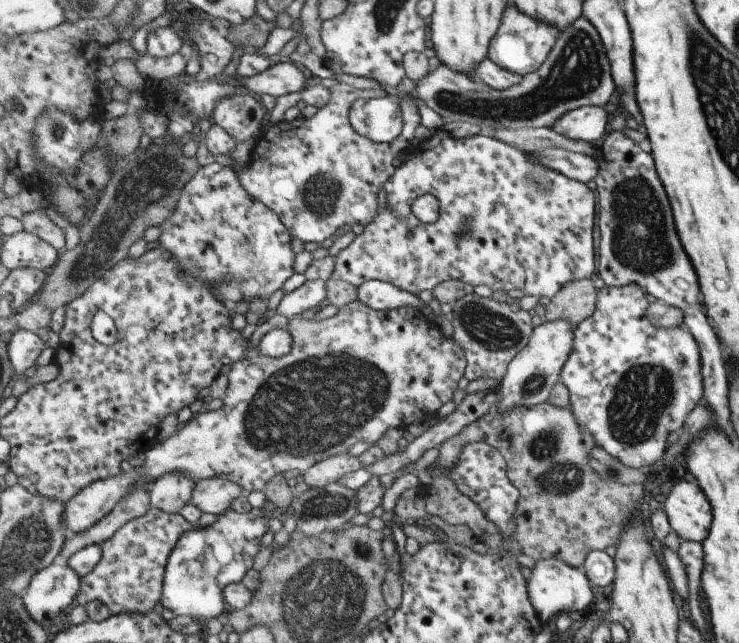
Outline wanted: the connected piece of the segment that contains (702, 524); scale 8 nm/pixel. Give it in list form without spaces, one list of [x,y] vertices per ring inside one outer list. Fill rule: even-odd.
[[[680,480],[665,498],[663,505],[671,528],[682,541],[705,541],[713,522],[713,507],[698,484]]]

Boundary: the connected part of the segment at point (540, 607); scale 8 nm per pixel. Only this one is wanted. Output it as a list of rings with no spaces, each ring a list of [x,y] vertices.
[[[556,557],[535,563],[530,578],[527,581],[527,590],[534,609],[545,623],[554,620],[563,612],[582,612],[589,604],[593,604],[593,584],[583,567],[575,567]]]

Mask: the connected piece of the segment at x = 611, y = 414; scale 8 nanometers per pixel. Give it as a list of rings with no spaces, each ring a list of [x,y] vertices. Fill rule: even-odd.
[[[629,285],[624,287],[605,286],[599,290],[598,308],[593,316],[586,318],[581,325],[578,325],[575,332],[574,349],[571,352],[567,364],[563,367],[561,380],[567,384],[571,392],[571,410],[575,410],[575,418],[579,418],[581,427],[589,430],[595,438],[597,447],[603,448],[611,456],[621,460],[623,464],[633,468],[643,468],[659,462],[666,453],[666,440],[671,433],[678,432],[686,422],[686,417],[693,412],[695,405],[702,401],[703,381],[701,365],[701,348],[697,340],[685,324],[679,324],[673,328],[658,327],[647,314],[652,297],[650,297],[640,286]]]

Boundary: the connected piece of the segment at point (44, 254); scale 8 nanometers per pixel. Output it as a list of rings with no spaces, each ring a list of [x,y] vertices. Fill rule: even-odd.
[[[19,232],[1,243],[1,262],[9,270],[33,268],[49,271],[60,258],[60,251],[36,234]]]

